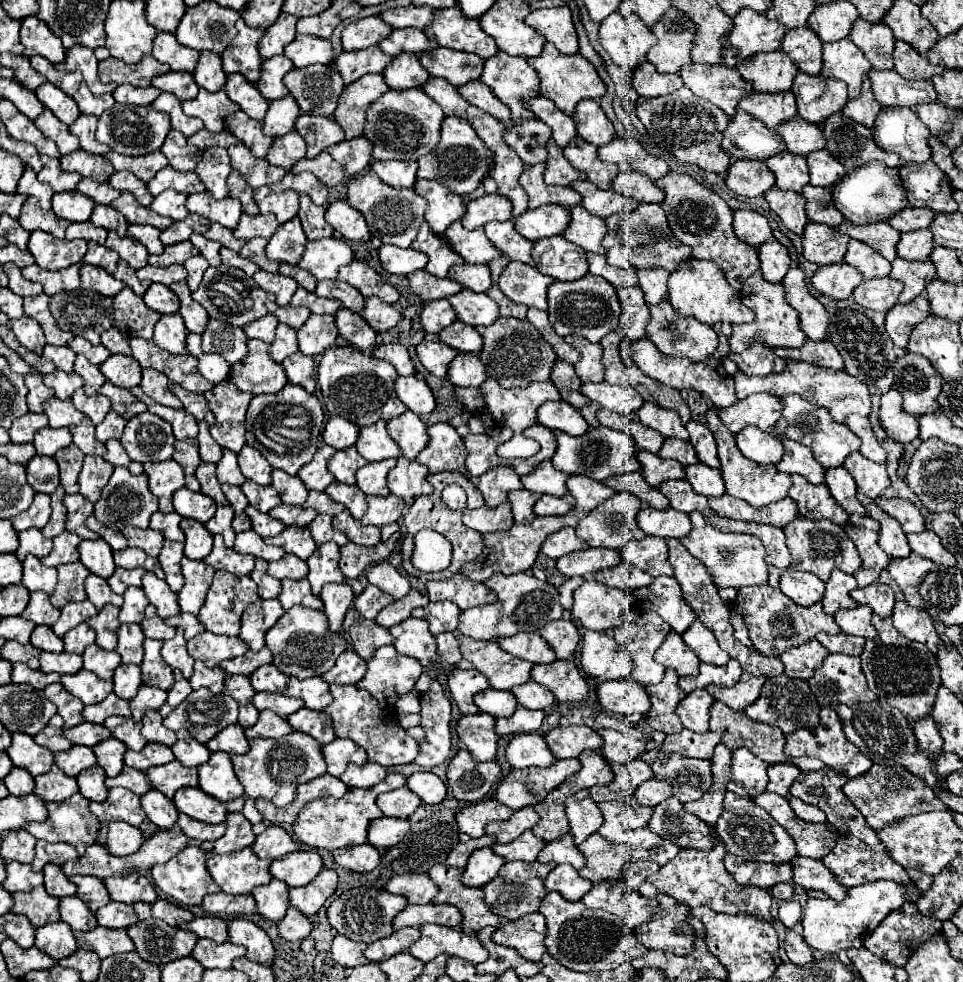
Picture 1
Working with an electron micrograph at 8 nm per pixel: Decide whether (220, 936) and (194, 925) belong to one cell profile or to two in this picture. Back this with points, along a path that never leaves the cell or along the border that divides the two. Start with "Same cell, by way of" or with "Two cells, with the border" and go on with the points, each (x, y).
Same cell, by way of (207, 926)

